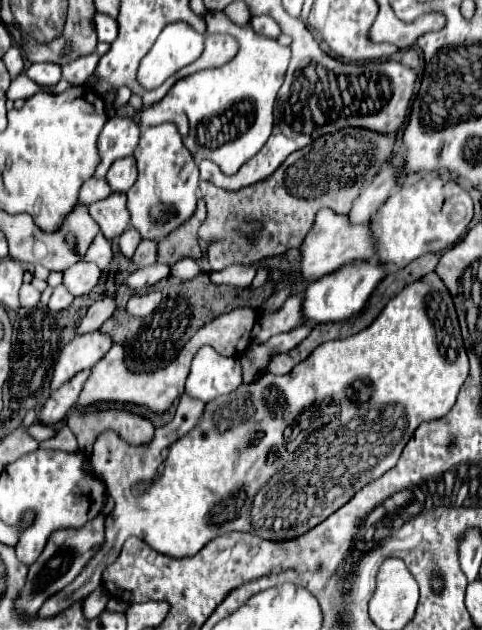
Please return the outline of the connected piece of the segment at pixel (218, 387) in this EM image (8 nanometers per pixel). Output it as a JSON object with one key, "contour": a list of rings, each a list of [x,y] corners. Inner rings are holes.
{"contour":[[[202,346],[186,380],[186,394],[198,400],[210,400],[234,392],[242,384],[242,366],[238,358],[226,358],[210,346]]]}

